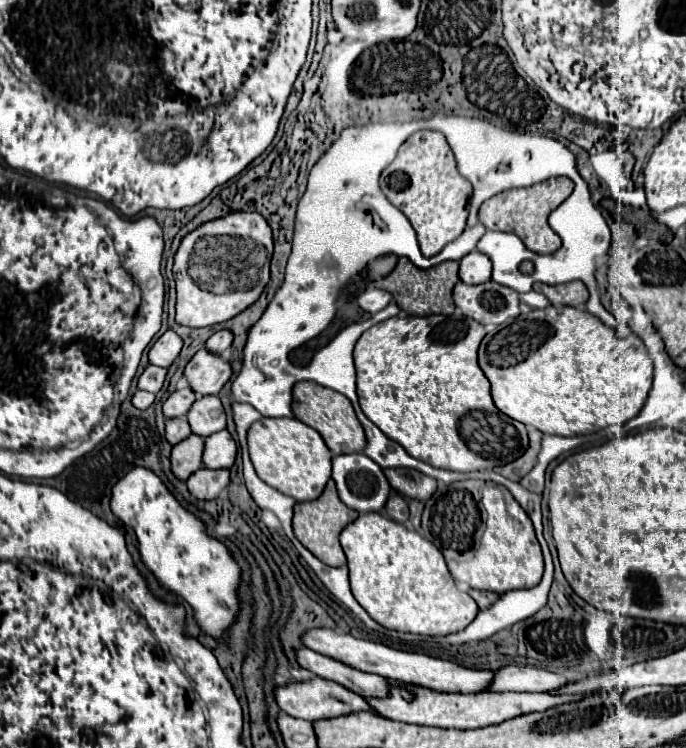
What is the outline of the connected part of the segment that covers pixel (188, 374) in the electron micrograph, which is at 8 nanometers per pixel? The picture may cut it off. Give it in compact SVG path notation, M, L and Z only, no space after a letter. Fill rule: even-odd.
M199 350L185 366L183 376L187 386L197 396L219 394L223 384L231 378L231 366L223 358L215 358L215 354L207 350Z

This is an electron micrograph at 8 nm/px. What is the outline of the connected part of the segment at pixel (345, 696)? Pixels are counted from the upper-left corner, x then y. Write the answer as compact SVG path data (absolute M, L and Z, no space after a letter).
M313 676L311 680L301 680L301 682L287 682L285 686L277 686L273 690L273 694L275 694L275 702L281 708L281 712L285 712L293 718L309 720L309 722L315 722L315 720L321 720L321 718L335 718L335 716L341 716L341 714L357 712L357 710L373 712L359 694L347 690L345 686L341 686L337 682L323 680L319 676Z

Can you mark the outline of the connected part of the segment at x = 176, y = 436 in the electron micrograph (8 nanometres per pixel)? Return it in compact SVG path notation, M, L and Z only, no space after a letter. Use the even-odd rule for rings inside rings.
M173 418L173 420L167 420L165 422L165 438L167 438L167 442L171 446L179 444L189 434L191 434L191 430L189 430L189 424L187 424L185 418Z

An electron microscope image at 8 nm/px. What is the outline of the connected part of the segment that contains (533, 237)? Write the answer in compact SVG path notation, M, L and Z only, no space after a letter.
M565 176L549 178L545 182L539 182L529 188L513 188L501 194L495 194L493 198L485 200L479 208L479 220L489 230L501 230L501 232L513 232L521 238L521 242L537 254L551 254L561 248L561 238L551 230L547 224L547 216L551 210L555 210L569 194L573 192L573 182Z

